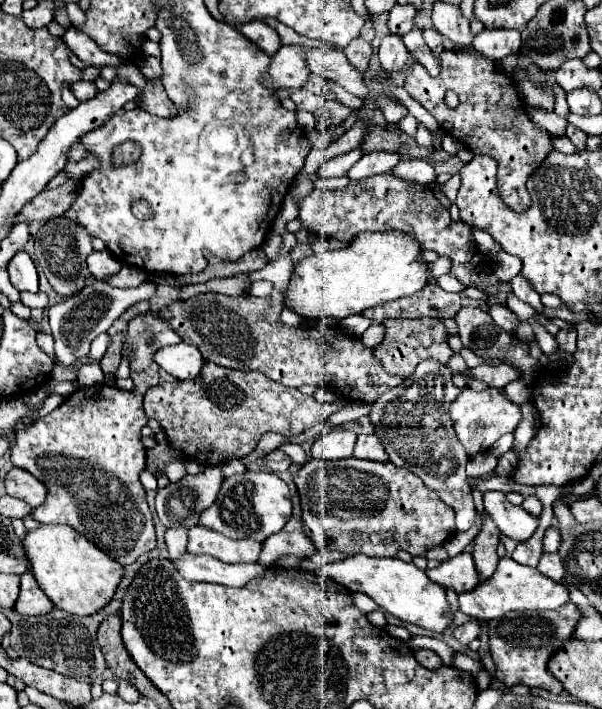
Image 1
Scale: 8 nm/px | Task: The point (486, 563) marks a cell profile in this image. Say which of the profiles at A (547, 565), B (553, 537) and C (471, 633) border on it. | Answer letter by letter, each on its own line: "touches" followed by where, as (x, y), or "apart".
A: apart
B: apart
C: apart

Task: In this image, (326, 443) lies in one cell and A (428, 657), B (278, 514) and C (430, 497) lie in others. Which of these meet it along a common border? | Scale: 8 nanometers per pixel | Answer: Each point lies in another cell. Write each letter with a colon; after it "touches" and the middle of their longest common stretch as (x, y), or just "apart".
A: apart
B: apart
C: touches (331, 460)

